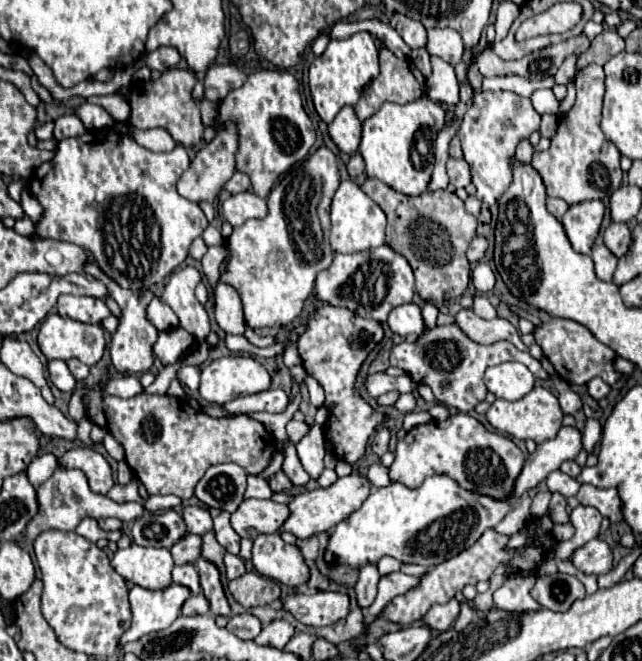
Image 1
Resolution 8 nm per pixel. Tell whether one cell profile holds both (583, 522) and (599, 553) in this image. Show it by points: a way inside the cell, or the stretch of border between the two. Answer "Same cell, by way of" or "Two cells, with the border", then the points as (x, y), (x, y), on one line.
Two cells, with the border (568, 554), (574, 553), (575, 549), (581, 548), (584, 544), (586, 544), (586, 542), (596, 539), (600, 536)

